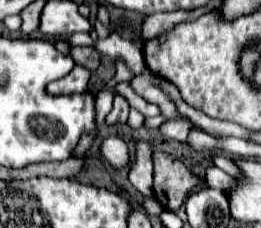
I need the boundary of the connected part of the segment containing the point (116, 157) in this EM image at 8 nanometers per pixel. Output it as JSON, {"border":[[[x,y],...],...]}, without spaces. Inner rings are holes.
{"border":[[[107,138],[101,146],[103,158],[113,166],[113,168],[123,168],[129,162],[129,150],[127,144],[121,138]]]}

